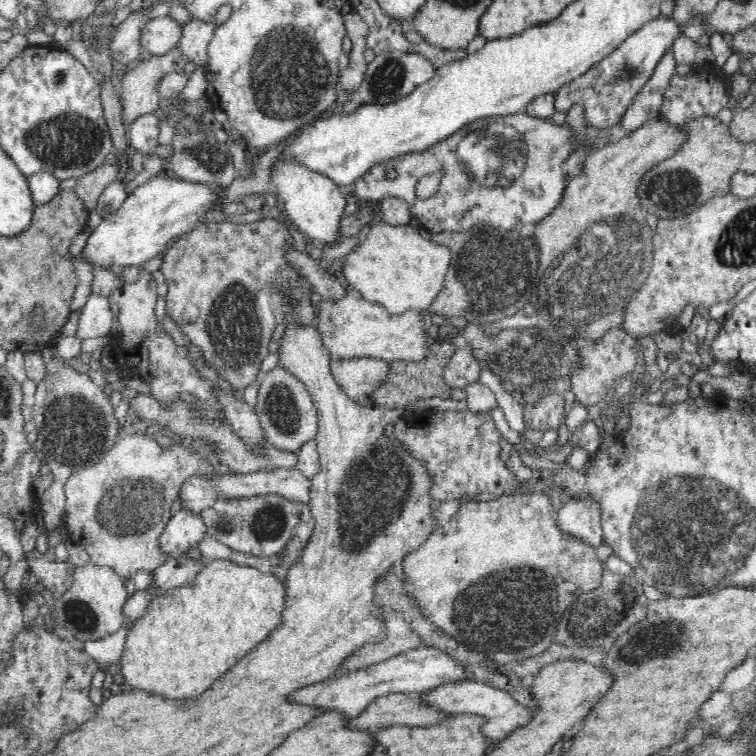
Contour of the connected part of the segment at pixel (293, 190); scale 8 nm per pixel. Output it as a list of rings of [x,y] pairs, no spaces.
[[[297,160],[276,162],[272,169],[272,184],[276,186],[278,200],[284,202],[282,210],[288,214],[284,218],[291,220],[290,227],[295,224],[298,232],[304,237],[316,239],[324,244],[336,244],[340,240],[340,226],[346,199],[340,193],[338,185],[325,174],[308,169]]]

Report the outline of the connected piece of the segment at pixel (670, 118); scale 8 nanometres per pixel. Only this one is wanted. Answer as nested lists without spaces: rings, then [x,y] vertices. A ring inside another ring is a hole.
[[[704,64],[697,67],[694,74],[672,76],[666,92],[664,92],[660,115],[673,126],[681,126],[689,120],[700,117],[716,117],[720,110],[728,108],[728,102],[733,99],[729,95],[729,76],[722,72],[716,64]]]

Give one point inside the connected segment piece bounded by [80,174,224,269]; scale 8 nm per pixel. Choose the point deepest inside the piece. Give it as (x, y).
(164, 207)

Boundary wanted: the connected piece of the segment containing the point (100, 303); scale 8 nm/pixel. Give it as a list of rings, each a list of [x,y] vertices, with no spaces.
[[[91,293],[82,307],[75,336],[80,340],[100,338],[112,330],[113,312],[109,299]]]

